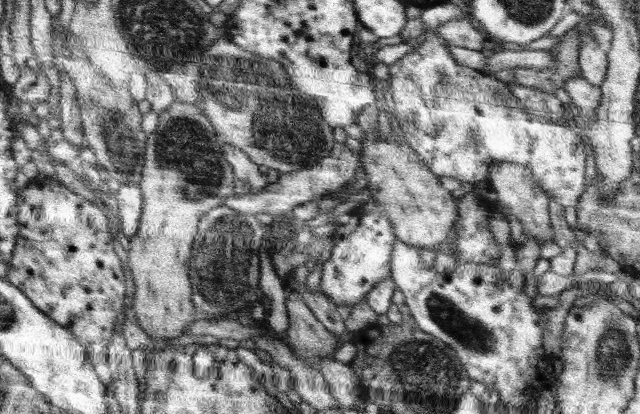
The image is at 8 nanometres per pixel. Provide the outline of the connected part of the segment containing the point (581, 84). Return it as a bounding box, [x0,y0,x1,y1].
[564,77,603,124]

